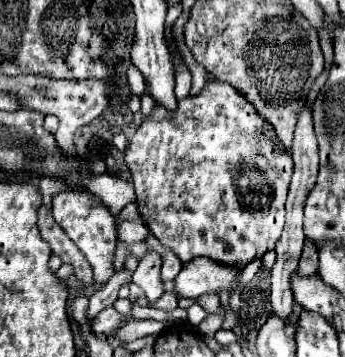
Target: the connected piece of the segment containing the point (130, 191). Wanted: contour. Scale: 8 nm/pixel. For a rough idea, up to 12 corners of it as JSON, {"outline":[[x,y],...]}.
{"outline":[[108,174],[90,176],[90,192],[114,216],[136,202],[132,182]]}

